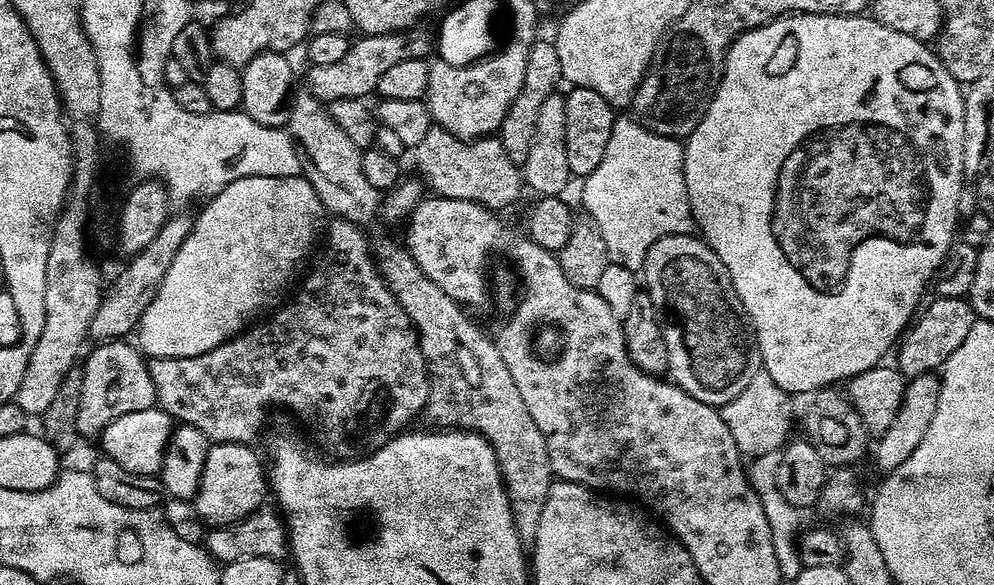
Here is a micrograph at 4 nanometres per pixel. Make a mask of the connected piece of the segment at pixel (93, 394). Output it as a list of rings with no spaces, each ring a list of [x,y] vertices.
[[[123,339],[100,342],[95,345],[96,349],[88,356],[88,361],[82,365],[83,378],[81,382],[81,401],[78,404],[77,430],[81,437],[99,437],[106,425],[114,418],[122,418],[122,414],[134,414],[138,410],[146,410],[156,404],[156,391],[154,382],[148,373],[145,357],[131,343]]]

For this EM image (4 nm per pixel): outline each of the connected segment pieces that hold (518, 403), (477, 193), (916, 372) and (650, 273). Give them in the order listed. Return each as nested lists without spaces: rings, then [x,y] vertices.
[[[372,236],[370,240],[372,259],[376,261],[376,270],[380,273],[394,298],[402,306],[402,310],[412,321],[417,340],[420,341],[420,352],[428,370],[428,407],[426,416],[433,420],[433,425],[444,430],[467,430],[476,432],[488,439],[500,468],[500,479],[508,492],[508,505],[512,507],[512,518],[516,523],[516,531],[521,541],[532,542],[536,538],[536,527],[542,514],[542,506],[546,506],[546,498],[550,486],[554,482],[554,473],[550,466],[550,458],[546,450],[546,439],[537,423],[530,416],[502,354],[496,348],[495,339],[486,336],[465,314],[465,309],[438,286],[438,282],[430,282],[426,274],[414,262],[407,247],[395,244],[388,236]]]
[[[433,126],[414,149],[419,179],[435,195],[465,200],[484,208],[508,208],[520,196],[522,172],[495,135],[482,136],[479,140],[460,140],[445,128]]]
[[[936,296],[932,298],[932,301],[930,300],[927,301],[927,304],[929,303],[928,309],[926,309],[926,304],[918,318],[913,319],[912,323],[908,325],[894,352],[894,357],[896,356],[895,367],[900,369],[900,373],[905,378],[921,376],[926,372],[943,369],[944,363],[962,348],[966,334],[970,334],[970,330],[976,325],[978,319],[976,311],[972,309],[965,297]]]
[[[699,235],[667,236],[650,246],[644,259],[643,276],[643,291],[650,294],[650,302],[654,302],[662,321],[668,355],[667,375],[683,392],[698,398],[698,402],[723,406],[738,398],[752,380],[748,367],[752,360],[754,364],[757,355],[756,334],[744,312],[742,298],[738,298],[738,290],[734,290],[734,282],[726,266],[722,266],[722,258],[718,258]]]

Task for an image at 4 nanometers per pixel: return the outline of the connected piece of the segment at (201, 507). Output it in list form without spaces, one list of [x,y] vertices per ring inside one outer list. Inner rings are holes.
[[[234,442],[213,443],[209,447],[194,501],[197,517],[205,525],[233,524],[265,507],[264,495],[269,495],[270,485],[265,463],[260,462],[260,456],[254,449]]]

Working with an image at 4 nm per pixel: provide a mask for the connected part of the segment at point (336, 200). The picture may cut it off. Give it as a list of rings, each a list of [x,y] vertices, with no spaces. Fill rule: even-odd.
[[[307,94],[297,95],[292,107],[288,109],[286,130],[296,144],[300,155],[300,171],[310,182],[314,194],[320,199],[321,209],[329,217],[348,220],[352,224],[368,226],[382,208],[382,193],[370,186],[369,180],[362,175],[362,151],[330,118],[325,101]]]

